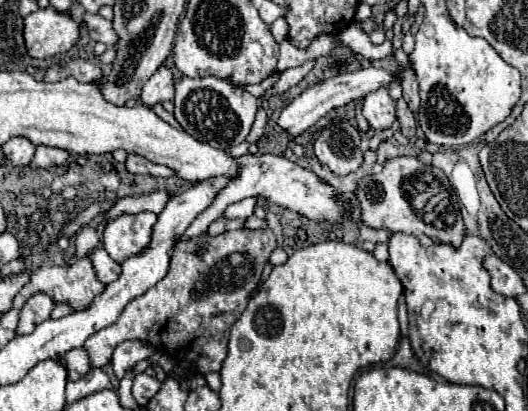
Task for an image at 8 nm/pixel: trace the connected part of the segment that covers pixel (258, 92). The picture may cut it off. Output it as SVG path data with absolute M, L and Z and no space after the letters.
M272 75L272 77L264 79L260 85L244 85L244 89L246 89L246 91L250 91L254 97L262 97L262 93L264 93L268 87L272 87L276 79L278 79L278 75Z

